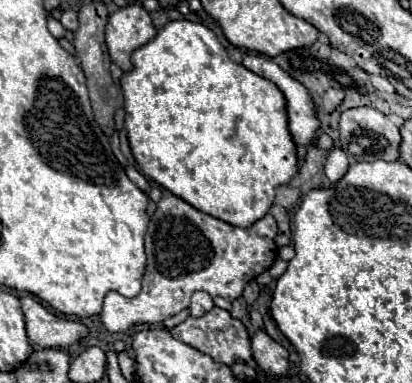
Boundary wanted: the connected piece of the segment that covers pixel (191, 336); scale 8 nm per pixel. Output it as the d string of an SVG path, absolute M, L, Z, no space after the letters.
M217 306L201 318L189 316L185 322L175 326L171 330L171 334L173 334L173 338L177 338L177 340L193 346L195 350L211 356L215 362L221 362L227 366L231 366L235 362L251 362L253 352L251 352L251 340L249 340L247 328L243 326L241 320L233 318L227 310L221 310Z

